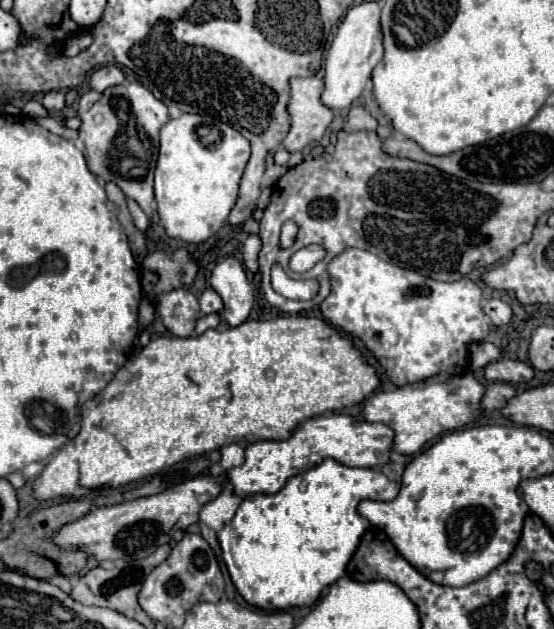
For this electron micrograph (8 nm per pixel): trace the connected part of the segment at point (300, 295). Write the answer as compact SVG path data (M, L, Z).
M274 264L272 266L272 288L284 298L290 300L310 300L318 292L318 282L314 280L292 280L284 276L284 270Z

